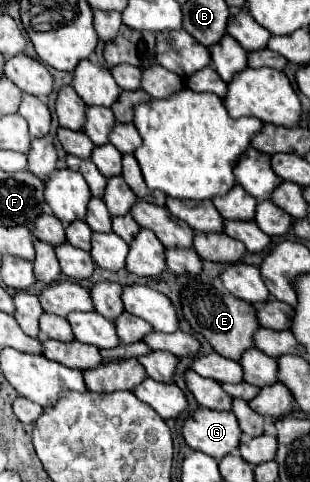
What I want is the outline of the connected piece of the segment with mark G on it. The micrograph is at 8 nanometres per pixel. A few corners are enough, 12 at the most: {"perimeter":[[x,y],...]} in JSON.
{"perimeter":[[203,406],[185,418],[187,446],[227,456],[241,440],[231,412]]}

